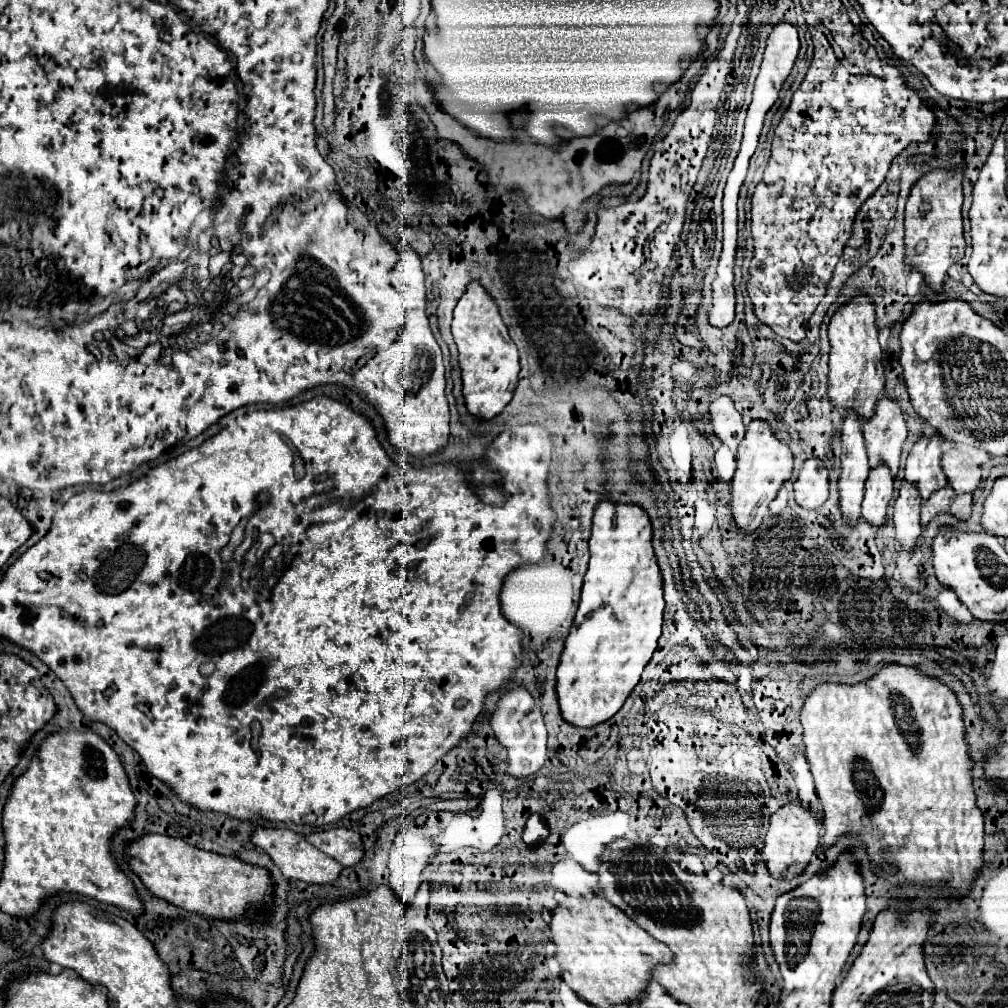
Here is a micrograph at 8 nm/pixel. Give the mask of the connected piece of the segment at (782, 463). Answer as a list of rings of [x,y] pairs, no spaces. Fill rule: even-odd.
[[[754,420],[746,428],[746,436],[738,446],[736,452],[736,472],[732,478],[732,516],[738,532],[742,536],[752,534],[768,514],[768,504],[776,498],[780,486],[790,478],[792,474],[792,452],[786,442],[780,442],[772,432],[770,426],[764,420]]]

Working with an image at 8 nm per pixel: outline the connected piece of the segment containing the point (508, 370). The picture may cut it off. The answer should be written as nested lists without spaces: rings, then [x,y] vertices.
[[[472,282],[466,294],[458,300],[454,308],[452,334],[460,352],[460,368],[464,382],[464,402],[472,416],[480,420],[490,420],[498,416],[506,404],[512,400],[514,388],[518,384],[518,348],[512,342],[508,328],[504,326],[496,302],[492,296],[480,288],[480,284]]]

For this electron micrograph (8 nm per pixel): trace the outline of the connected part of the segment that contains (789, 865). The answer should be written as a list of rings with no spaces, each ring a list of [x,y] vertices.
[[[798,800],[786,804],[778,812],[774,812],[770,816],[770,828],[764,838],[764,848],[762,848],[762,858],[766,862],[768,872],[774,878],[784,878],[784,880],[790,880],[790,878],[802,874],[804,868],[810,864],[812,854],[816,852],[816,846],[820,840],[820,836],[818,836],[820,828],[822,828],[822,824],[814,818],[812,810],[804,810],[798,804]]]

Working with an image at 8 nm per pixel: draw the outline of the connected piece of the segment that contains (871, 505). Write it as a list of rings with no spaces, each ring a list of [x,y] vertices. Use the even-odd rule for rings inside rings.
[[[874,468],[866,480],[866,496],[862,502],[862,516],[872,526],[886,524],[886,508],[894,494],[894,482],[888,468]]]

